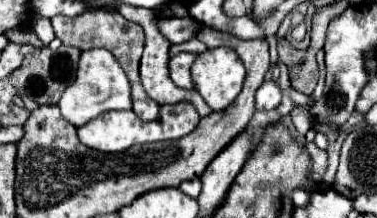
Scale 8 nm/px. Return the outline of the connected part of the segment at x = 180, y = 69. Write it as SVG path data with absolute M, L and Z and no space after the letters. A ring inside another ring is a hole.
M179 53L169 61L169 75L177 87L185 87L185 89L195 87L195 85L191 85L191 73L189 73L195 57L197 55L193 55L193 53Z

